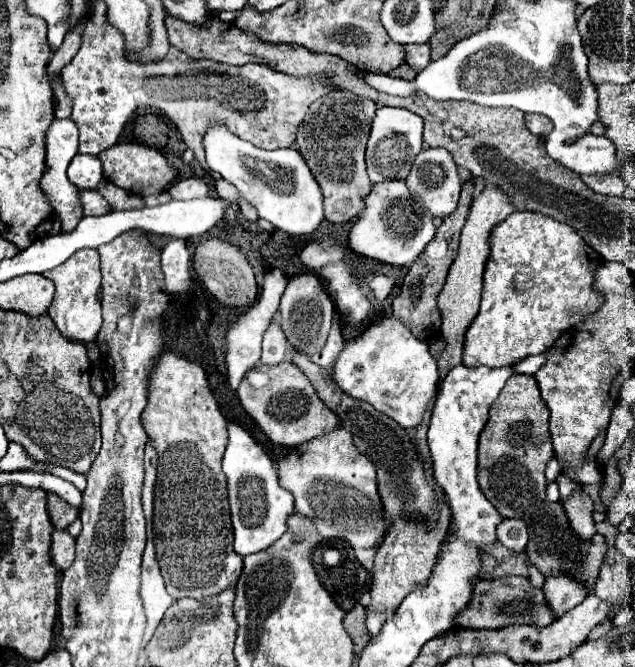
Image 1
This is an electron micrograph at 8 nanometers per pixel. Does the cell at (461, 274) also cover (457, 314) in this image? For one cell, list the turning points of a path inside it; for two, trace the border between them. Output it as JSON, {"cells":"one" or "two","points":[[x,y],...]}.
{"cells":"one","points":[[458,294]]}

